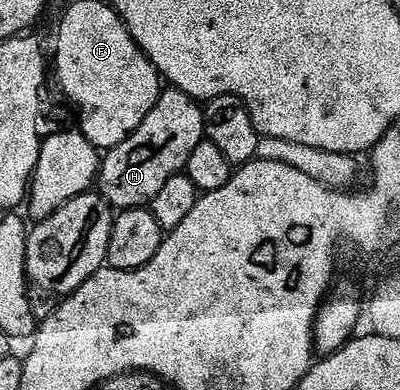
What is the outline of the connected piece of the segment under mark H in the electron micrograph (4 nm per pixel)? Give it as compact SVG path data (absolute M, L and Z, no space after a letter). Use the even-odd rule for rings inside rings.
M167 87L160 92L157 103L145 123L117 147L106 150L99 166L97 189L112 210L141 209L150 206L169 179L180 176L189 163L197 143L205 140L204 106L179 89Z

